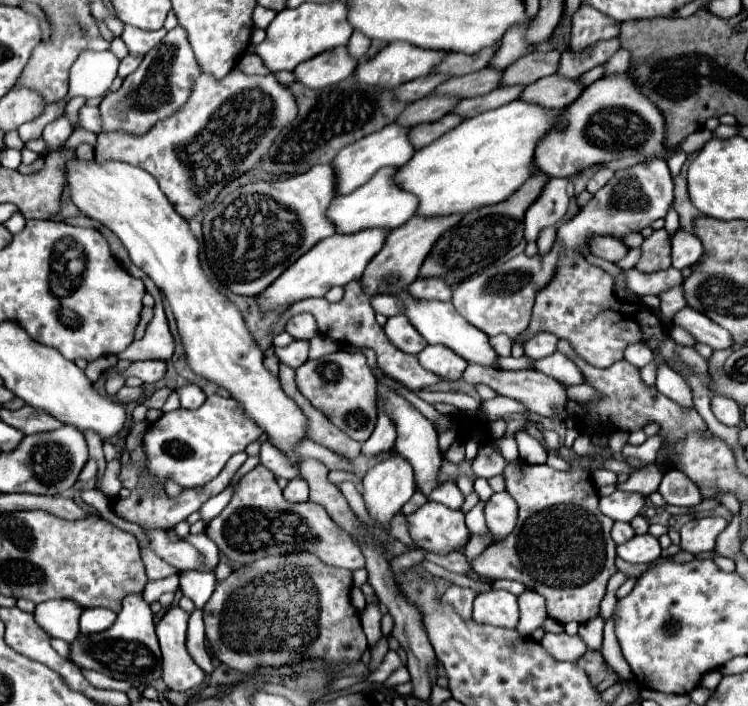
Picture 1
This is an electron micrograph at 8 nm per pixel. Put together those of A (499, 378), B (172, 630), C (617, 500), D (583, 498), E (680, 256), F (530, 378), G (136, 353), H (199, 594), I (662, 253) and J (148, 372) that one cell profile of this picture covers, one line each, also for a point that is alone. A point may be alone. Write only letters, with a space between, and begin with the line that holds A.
A F
B
C
D
E
G
H
I
J

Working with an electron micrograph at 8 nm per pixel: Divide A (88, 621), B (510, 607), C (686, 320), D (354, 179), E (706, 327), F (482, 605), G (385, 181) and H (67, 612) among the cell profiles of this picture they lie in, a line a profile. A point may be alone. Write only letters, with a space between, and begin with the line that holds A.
A
B F
C E
D
G
H

